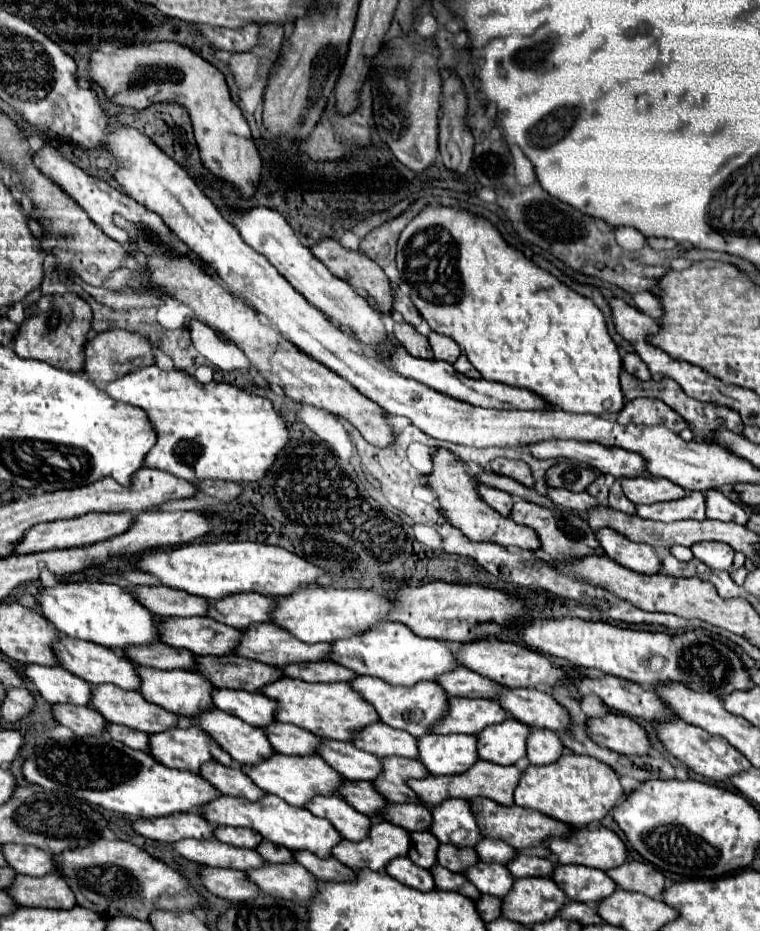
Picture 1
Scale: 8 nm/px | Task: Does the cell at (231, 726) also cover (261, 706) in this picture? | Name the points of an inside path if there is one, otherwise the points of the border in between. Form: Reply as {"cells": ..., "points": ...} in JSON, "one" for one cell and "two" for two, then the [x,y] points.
{"cells":"two","points":[[214,708],[220,709],[221,711],[228,713],[229,715],[238,717],[240,720],[245,721],[245,723],[248,723],[253,727],[263,728]]}

